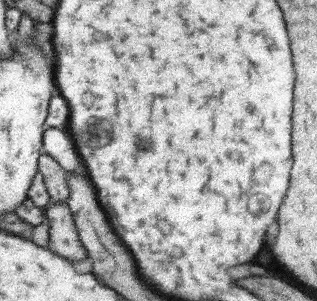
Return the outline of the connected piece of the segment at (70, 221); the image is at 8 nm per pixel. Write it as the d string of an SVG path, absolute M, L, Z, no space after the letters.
M68 202L51 203L46 208L49 223L49 248L68 260L83 261L87 248L80 238L76 219Z

